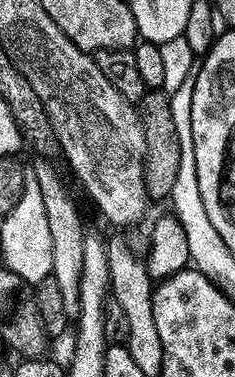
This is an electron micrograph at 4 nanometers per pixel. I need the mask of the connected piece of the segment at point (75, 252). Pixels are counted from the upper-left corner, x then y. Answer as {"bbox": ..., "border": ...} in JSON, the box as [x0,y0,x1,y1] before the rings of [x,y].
{"bbox":[31,158,86,318],"border":[[[39,158],[31,171],[39,182],[39,189],[43,197],[47,213],[48,227],[52,243],[53,264],[51,275],[57,280],[57,285],[63,297],[63,308],[69,318],[75,318],[79,310],[79,282],[82,281],[83,270],[83,242],[86,231],[83,230],[81,214],[58,170],[48,159]]]}

